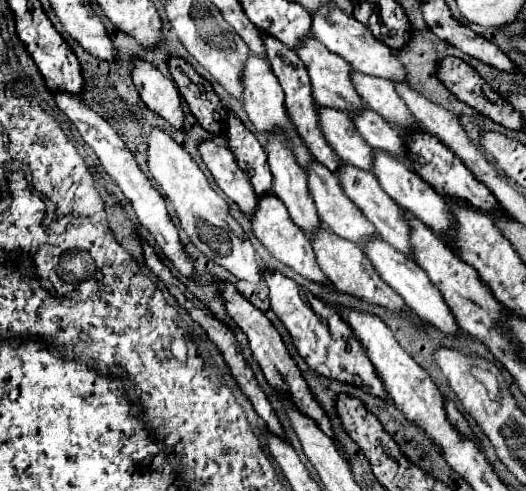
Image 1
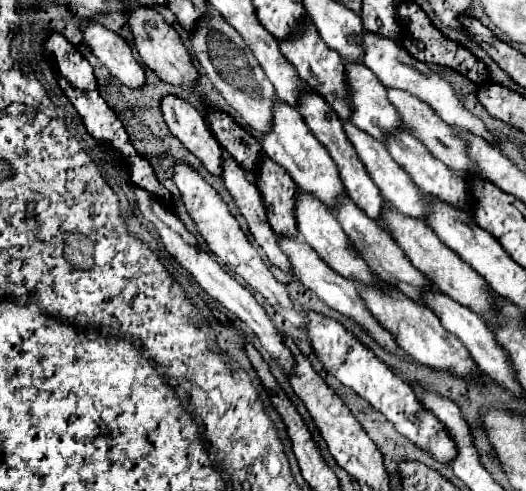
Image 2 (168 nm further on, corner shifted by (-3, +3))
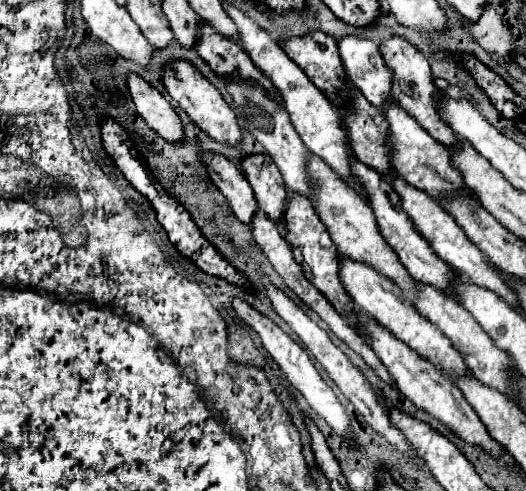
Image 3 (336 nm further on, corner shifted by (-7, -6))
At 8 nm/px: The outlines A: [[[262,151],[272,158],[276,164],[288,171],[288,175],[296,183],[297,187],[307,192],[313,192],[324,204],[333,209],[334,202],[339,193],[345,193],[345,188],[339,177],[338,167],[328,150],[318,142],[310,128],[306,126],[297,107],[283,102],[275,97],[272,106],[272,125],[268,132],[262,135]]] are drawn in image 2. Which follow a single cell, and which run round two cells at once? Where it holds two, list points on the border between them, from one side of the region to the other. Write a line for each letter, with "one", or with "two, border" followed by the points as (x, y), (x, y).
A: one

